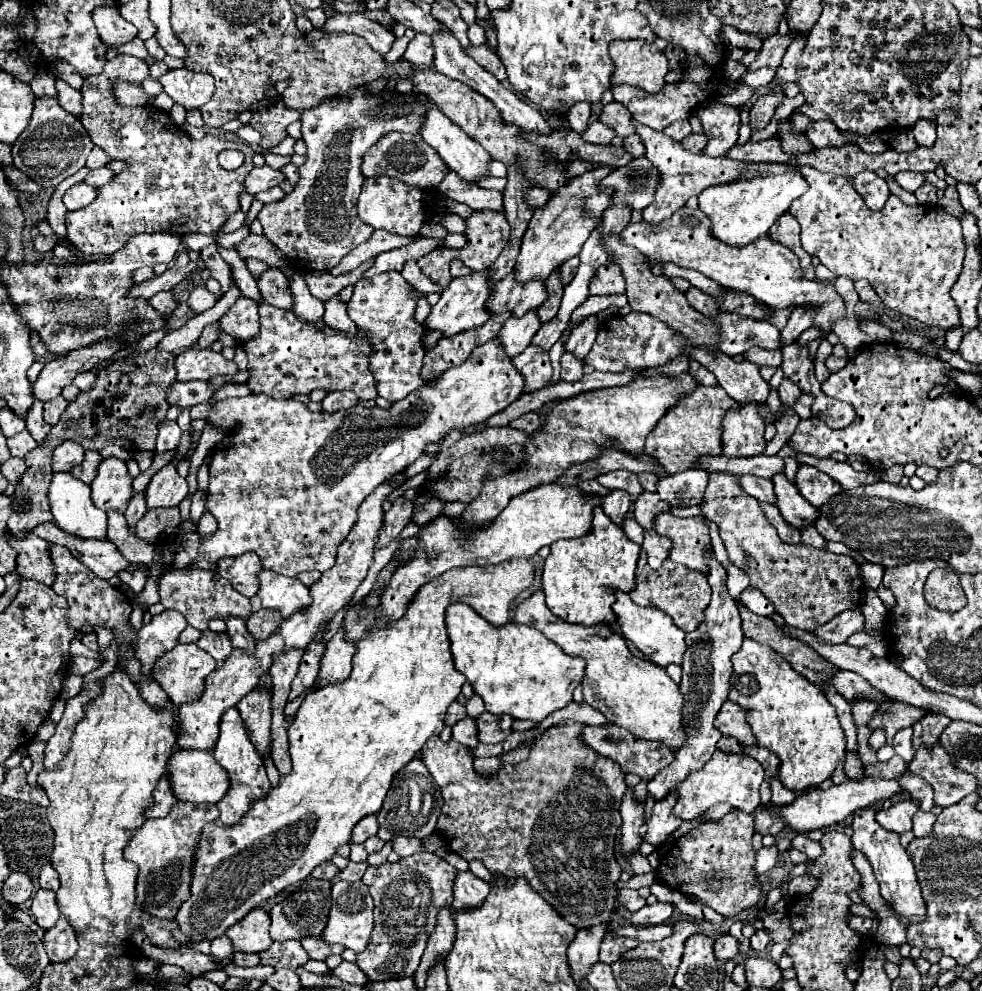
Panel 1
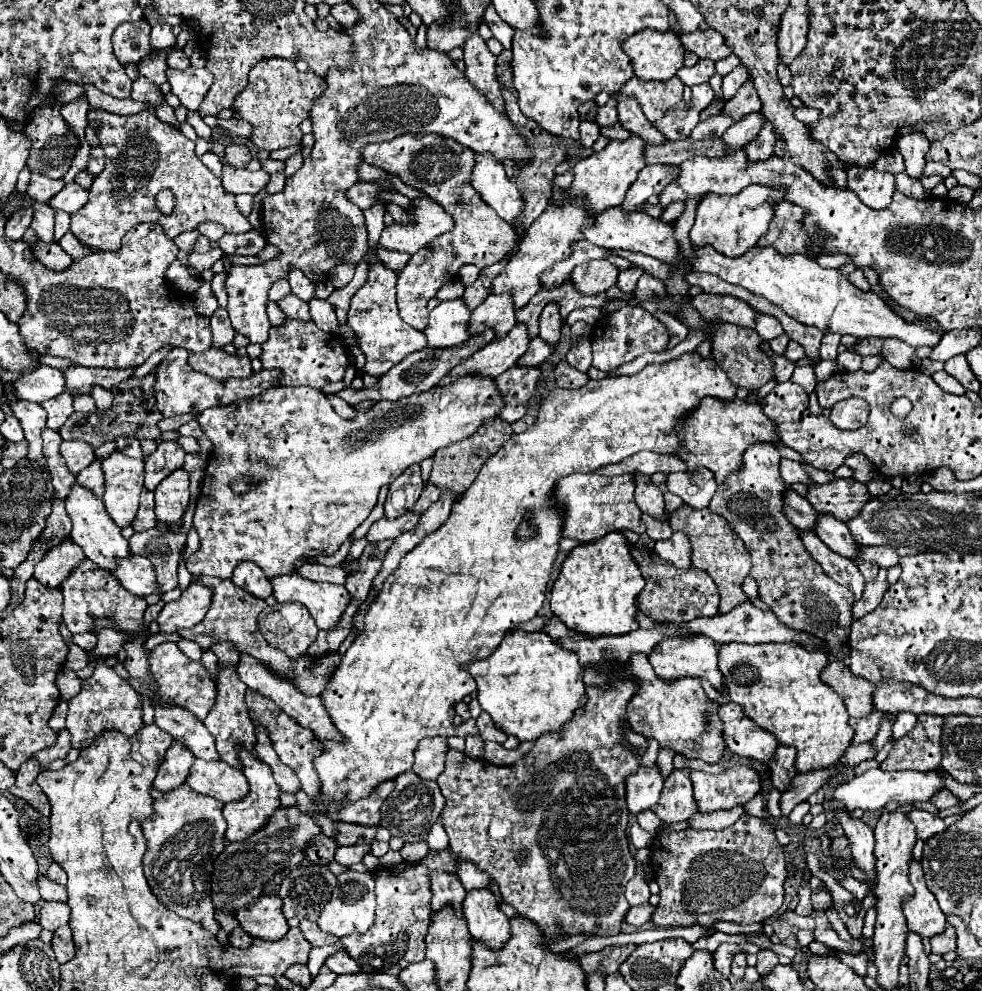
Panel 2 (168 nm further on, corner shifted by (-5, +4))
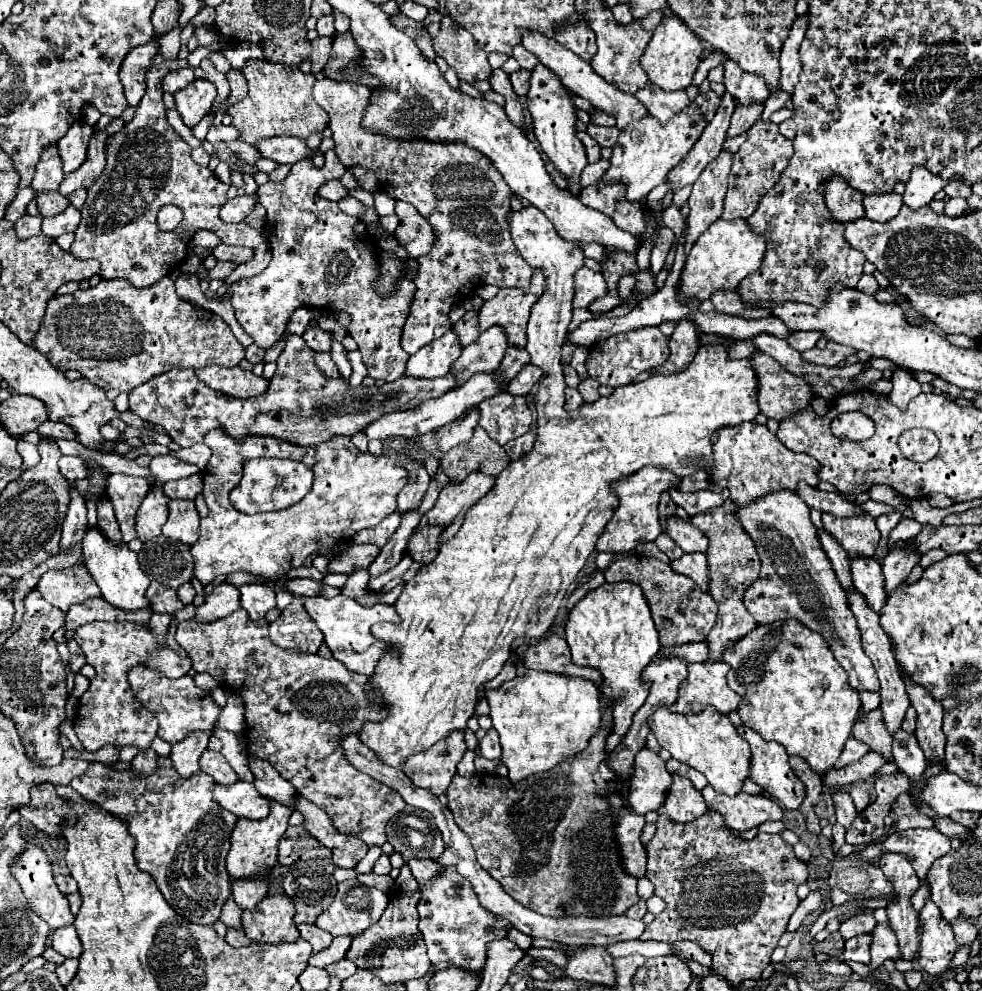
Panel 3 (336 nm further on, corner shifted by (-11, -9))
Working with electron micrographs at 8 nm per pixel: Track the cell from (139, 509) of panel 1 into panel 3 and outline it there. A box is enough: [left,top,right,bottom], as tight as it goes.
[163,476,203,500]

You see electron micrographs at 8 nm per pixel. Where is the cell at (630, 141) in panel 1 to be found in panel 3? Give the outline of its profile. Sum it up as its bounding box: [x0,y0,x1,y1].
[587,122,619,146]

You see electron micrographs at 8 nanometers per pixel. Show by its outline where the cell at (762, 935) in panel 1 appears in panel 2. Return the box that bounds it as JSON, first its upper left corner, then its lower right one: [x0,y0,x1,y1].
[757,949,779,975]

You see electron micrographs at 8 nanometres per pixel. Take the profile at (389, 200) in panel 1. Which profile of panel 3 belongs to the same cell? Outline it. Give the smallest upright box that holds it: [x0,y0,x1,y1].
[337,196,365,218]

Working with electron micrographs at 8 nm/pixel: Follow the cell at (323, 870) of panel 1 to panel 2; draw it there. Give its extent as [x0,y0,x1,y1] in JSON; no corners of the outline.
[305,835,337,867]

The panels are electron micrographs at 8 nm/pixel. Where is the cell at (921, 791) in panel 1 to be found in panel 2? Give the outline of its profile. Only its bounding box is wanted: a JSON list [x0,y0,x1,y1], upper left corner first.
[929,789,959,809]

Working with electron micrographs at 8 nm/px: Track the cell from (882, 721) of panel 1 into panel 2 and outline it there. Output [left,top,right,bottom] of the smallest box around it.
[849,711,885,743]

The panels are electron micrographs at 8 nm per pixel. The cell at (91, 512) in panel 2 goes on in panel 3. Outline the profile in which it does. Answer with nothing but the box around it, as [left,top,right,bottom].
[81,528,151,612]

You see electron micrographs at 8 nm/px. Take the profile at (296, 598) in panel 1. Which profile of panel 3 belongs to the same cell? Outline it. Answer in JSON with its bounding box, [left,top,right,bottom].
[303,594,399,676]

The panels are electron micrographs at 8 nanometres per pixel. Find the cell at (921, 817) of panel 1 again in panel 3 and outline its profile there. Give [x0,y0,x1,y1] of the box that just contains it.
[861,828,951,880]

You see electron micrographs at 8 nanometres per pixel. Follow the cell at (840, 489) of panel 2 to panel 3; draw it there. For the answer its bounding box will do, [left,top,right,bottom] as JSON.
[823,514,881,558]

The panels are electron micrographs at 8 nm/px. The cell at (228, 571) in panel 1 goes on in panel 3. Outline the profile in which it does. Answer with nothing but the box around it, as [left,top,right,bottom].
[241,584,275,620]

